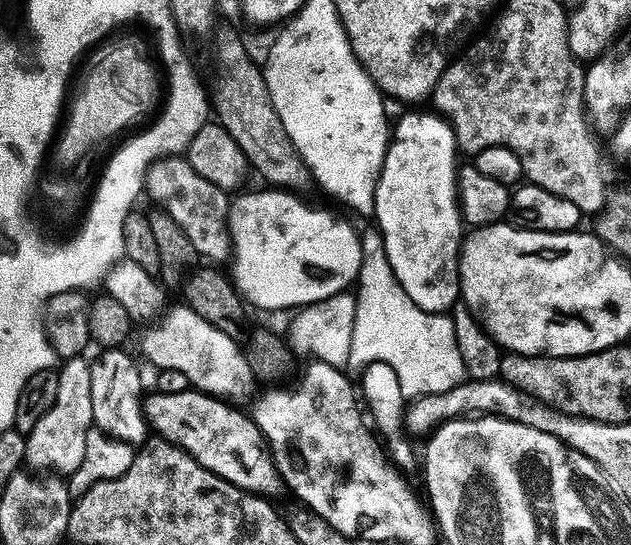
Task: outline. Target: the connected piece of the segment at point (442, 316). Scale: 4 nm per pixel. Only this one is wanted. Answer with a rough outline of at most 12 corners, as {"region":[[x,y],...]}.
{"region":[[362,231],[351,368],[386,362],[406,397],[467,378],[454,321],[398,284]]}

